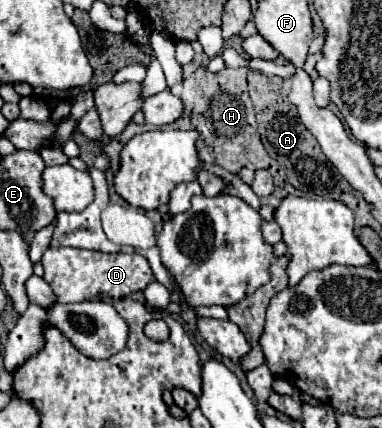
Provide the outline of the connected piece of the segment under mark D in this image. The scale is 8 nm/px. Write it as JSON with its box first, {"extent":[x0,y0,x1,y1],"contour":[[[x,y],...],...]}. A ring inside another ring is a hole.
{"extent":[41,246,153,304],"contour":[[[51,246],[43,254],[41,264],[45,268],[43,280],[47,280],[47,284],[51,284],[55,298],[63,304],[93,300],[97,294],[125,298],[129,294],[145,290],[145,286],[153,278],[153,272],[151,272],[147,260],[139,254],[103,254],[103,252],[81,250],[81,248]]]}

